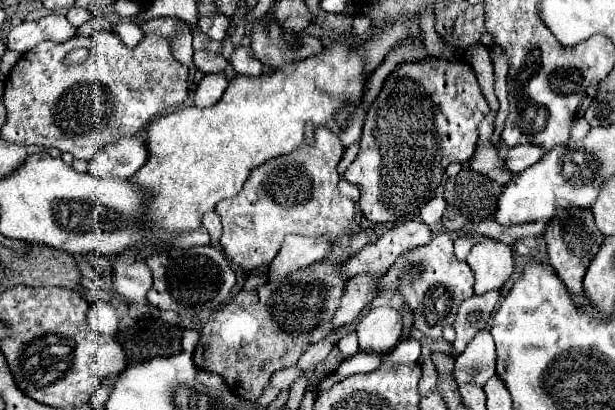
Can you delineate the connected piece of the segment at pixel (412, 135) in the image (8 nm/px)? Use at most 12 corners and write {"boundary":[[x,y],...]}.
{"boundary":[[467,63],[399,65],[345,179],[419,217],[489,113]]}

